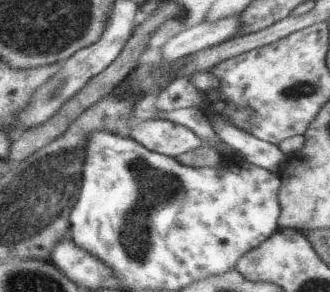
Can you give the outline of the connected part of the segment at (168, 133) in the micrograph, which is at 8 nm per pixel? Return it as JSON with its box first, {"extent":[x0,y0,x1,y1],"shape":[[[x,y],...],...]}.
{"extent":[128,118,203,159],"shape":[[[163,118],[142,121],[128,134],[148,149],[176,159],[183,153],[203,147],[201,139],[193,130]]]}

